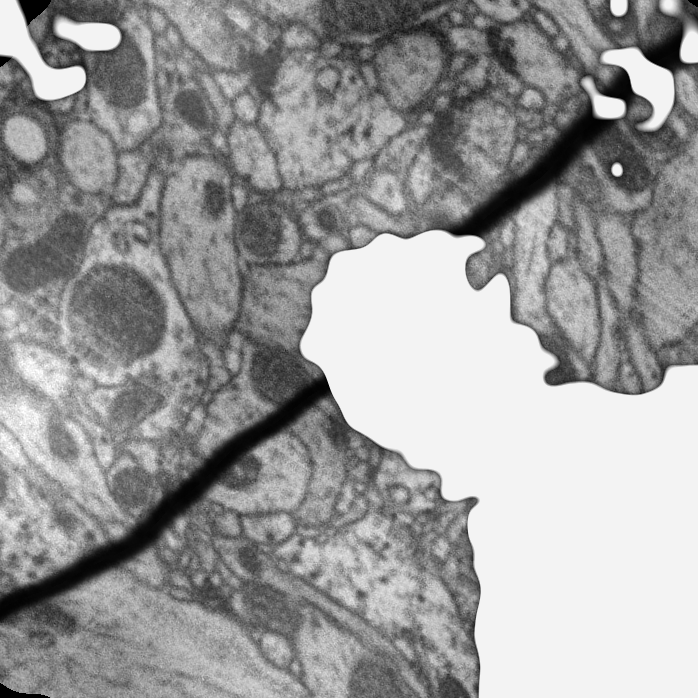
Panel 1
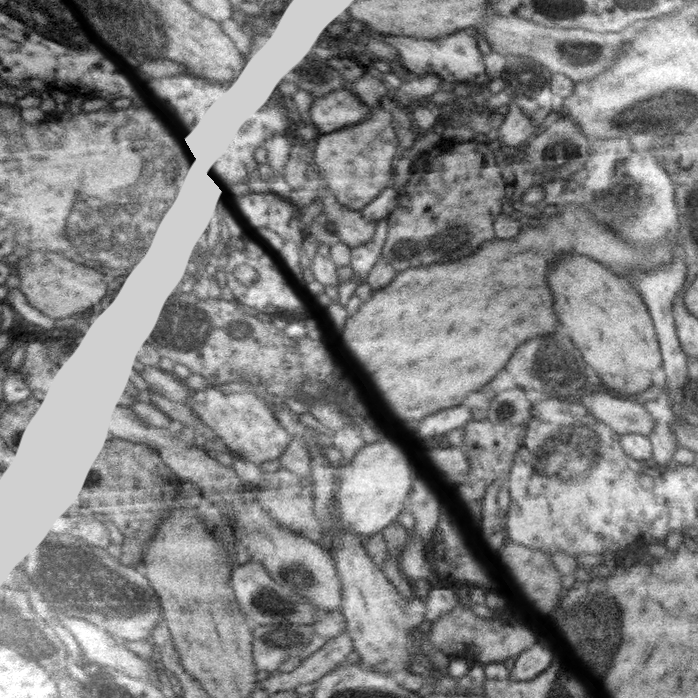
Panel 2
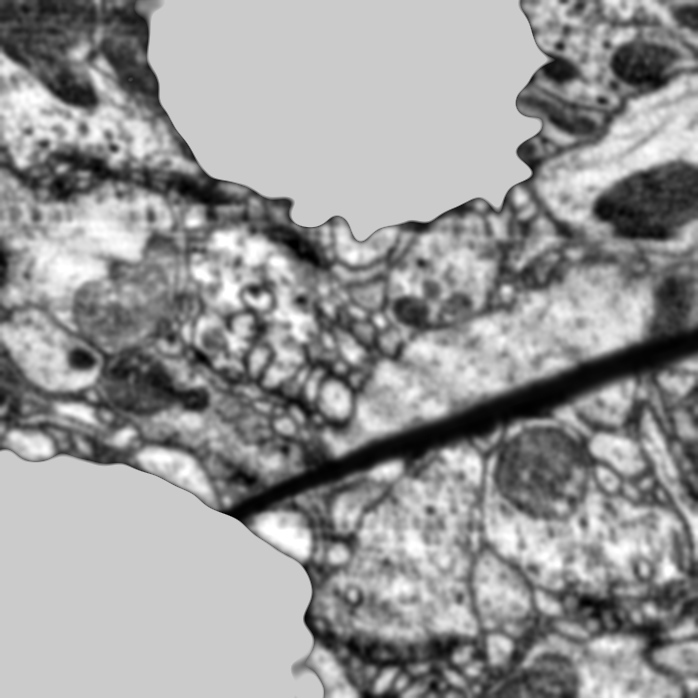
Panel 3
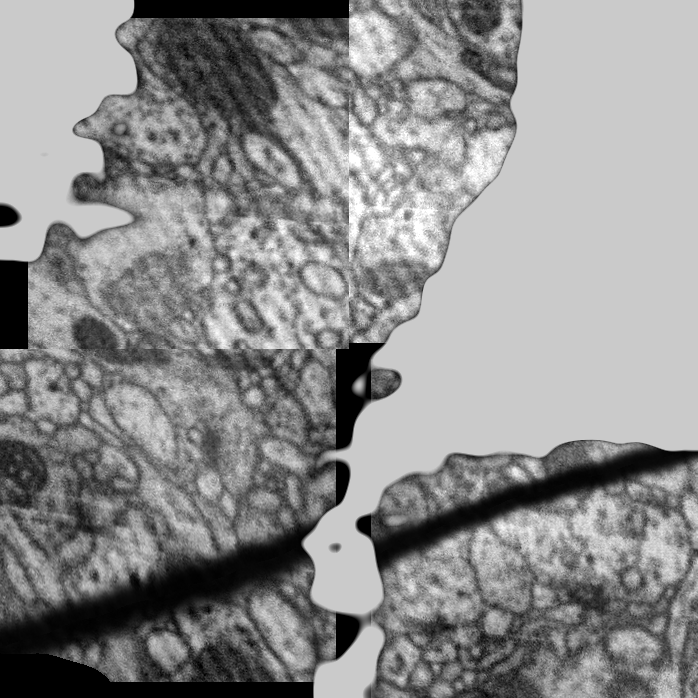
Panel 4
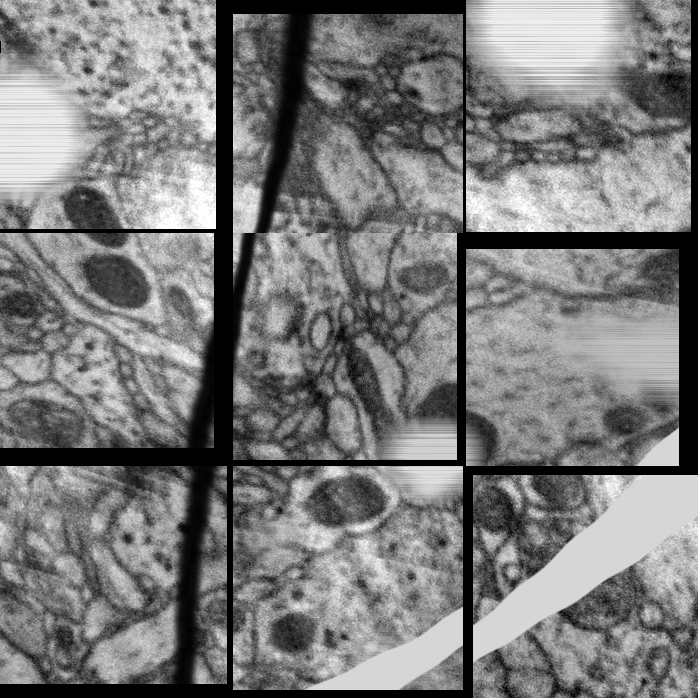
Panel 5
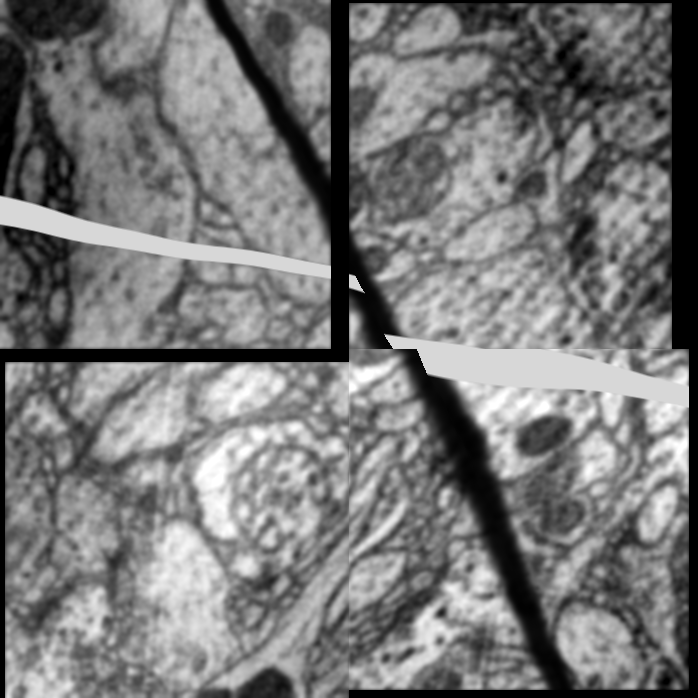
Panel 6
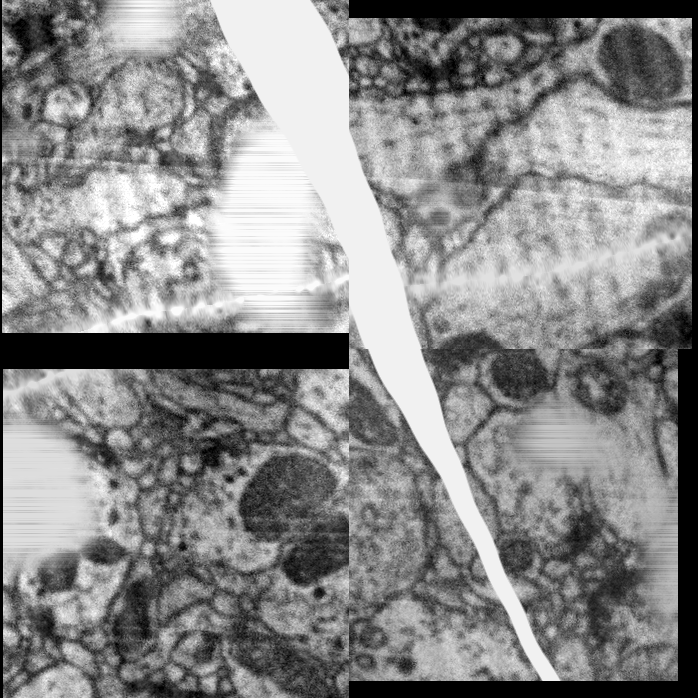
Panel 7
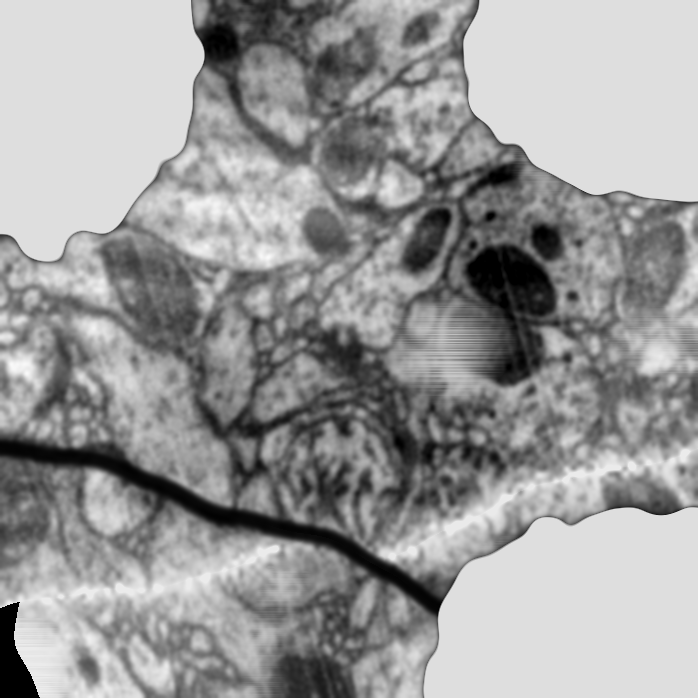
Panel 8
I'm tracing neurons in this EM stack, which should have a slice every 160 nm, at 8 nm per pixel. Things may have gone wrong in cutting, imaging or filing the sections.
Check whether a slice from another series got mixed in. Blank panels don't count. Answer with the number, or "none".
none

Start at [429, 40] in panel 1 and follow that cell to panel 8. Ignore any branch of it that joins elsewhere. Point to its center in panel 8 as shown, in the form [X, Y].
[480, 143]

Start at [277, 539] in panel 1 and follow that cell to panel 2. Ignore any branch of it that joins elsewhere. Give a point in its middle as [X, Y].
[337, 111]

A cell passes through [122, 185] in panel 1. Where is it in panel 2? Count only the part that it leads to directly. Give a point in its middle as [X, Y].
[697, 338]

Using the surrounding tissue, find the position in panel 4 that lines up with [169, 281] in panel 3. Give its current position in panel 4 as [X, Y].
[191, 272]

